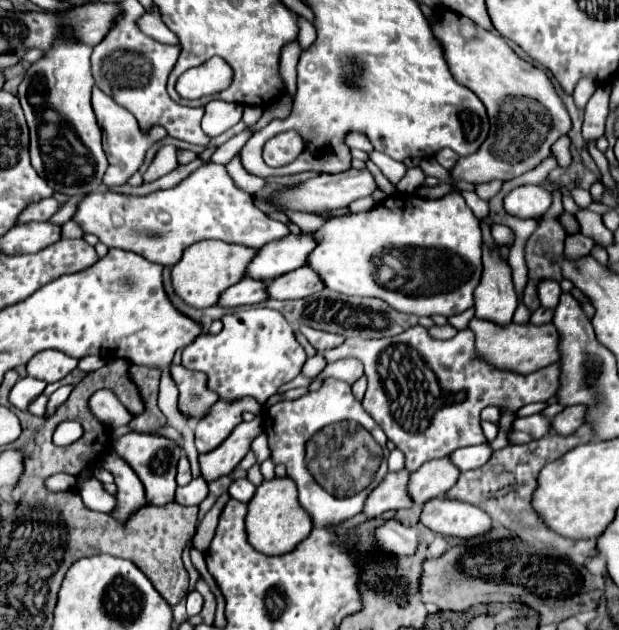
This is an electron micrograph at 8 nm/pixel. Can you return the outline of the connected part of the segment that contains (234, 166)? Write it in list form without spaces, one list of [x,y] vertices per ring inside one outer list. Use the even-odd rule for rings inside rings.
[[[236,155],[227,165],[226,170],[232,180],[236,182],[236,186],[248,190],[248,194],[256,194],[262,186],[264,186],[264,180],[249,174],[241,164],[240,155]]]

